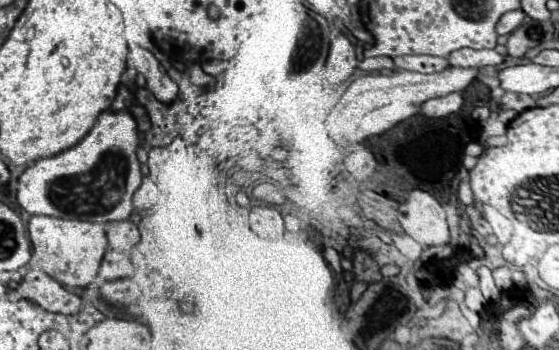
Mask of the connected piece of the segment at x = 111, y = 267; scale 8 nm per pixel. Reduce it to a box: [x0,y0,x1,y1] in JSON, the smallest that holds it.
[98,250,134,280]

